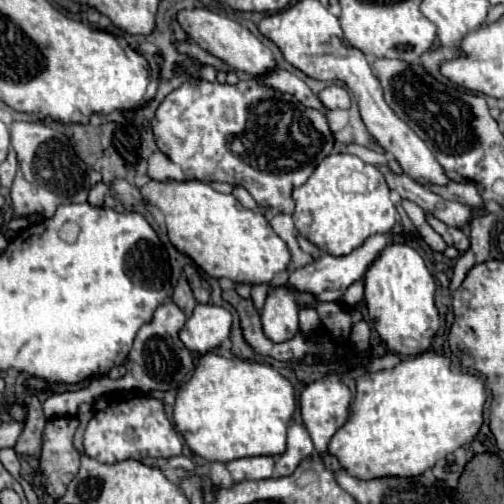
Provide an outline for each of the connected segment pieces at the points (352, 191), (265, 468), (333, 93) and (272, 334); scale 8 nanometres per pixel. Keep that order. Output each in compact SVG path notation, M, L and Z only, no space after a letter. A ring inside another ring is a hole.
M332 153L314 169L310 179L294 189L296 229L320 251L342 257L350 255L370 235L388 233L396 223L396 207L390 201L390 189L384 175L350 153Z
M244 457L228 463L228 471L236 483L244 479L270 479L274 473L272 457Z
M330 85L330 87L322 89L318 93L318 97L326 109L348 109L350 107L350 97L348 97L346 89L342 89L338 85Z
M274 287L262 309L264 335L274 343L284 343L298 333L298 303L296 295L286 287Z

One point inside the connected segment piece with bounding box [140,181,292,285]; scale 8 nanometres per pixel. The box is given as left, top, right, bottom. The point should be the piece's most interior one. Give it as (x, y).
(227, 240)

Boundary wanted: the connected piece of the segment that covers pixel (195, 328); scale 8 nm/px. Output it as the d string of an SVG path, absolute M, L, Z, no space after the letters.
M198 305L186 321L180 339L192 353L208 353L230 337L232 313L218 305Z

